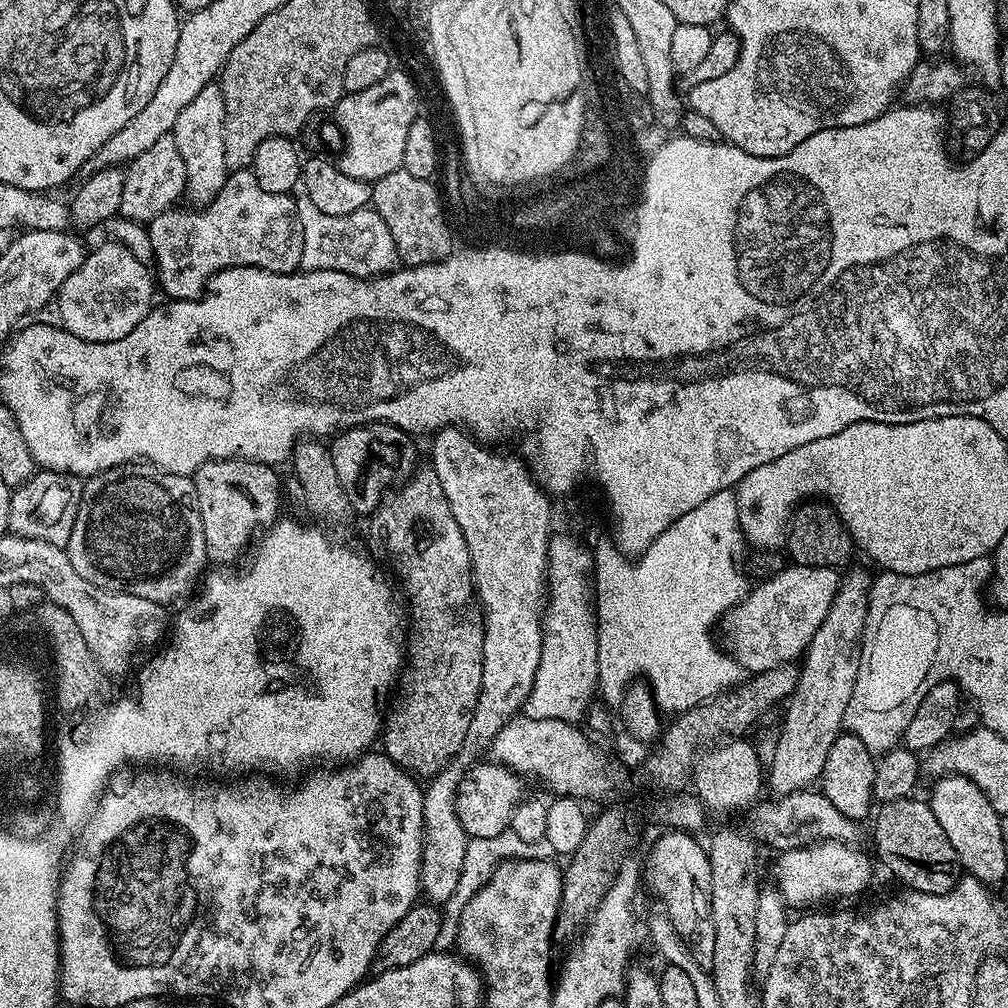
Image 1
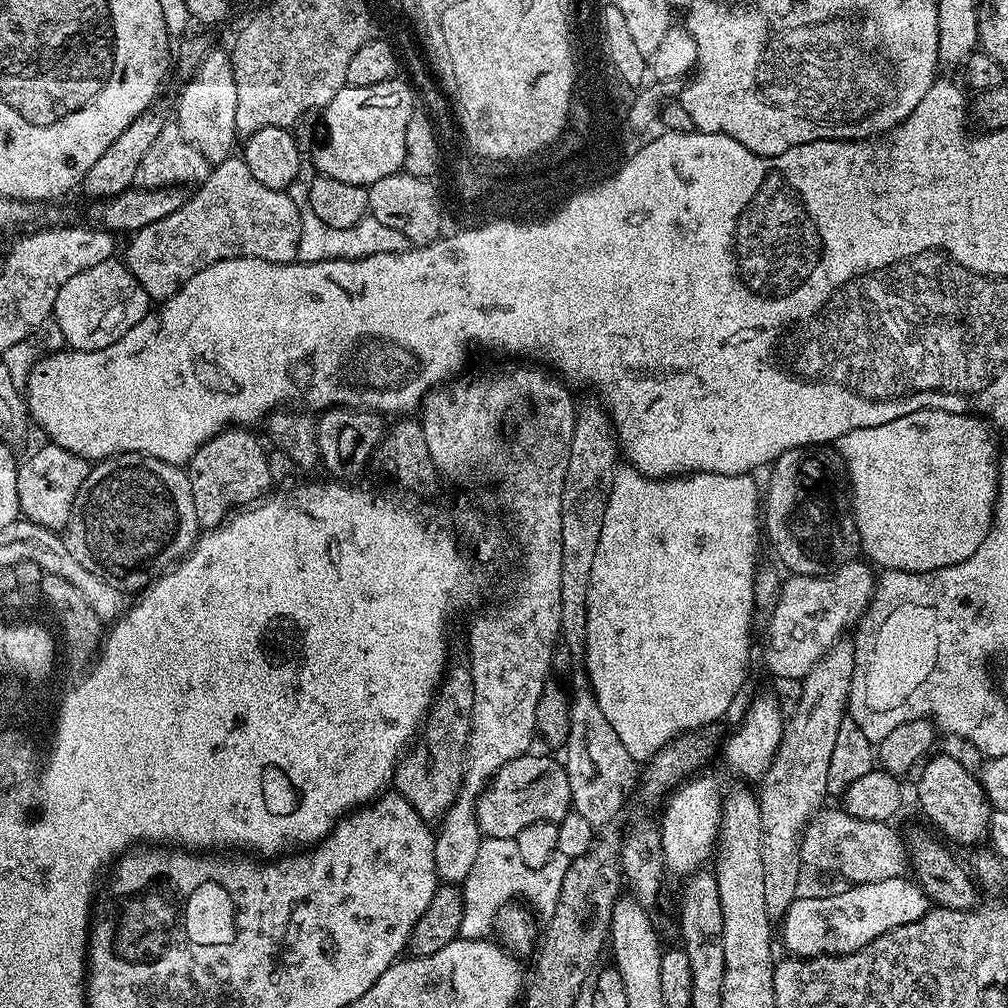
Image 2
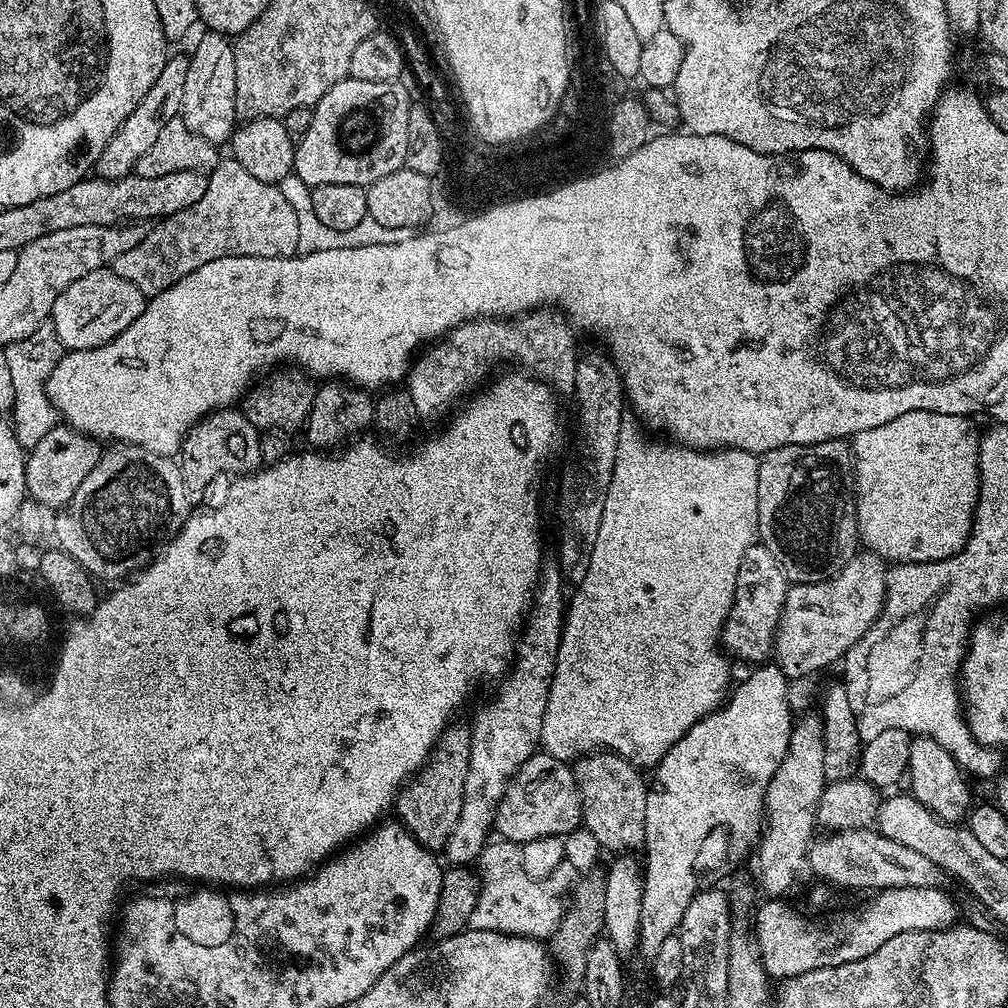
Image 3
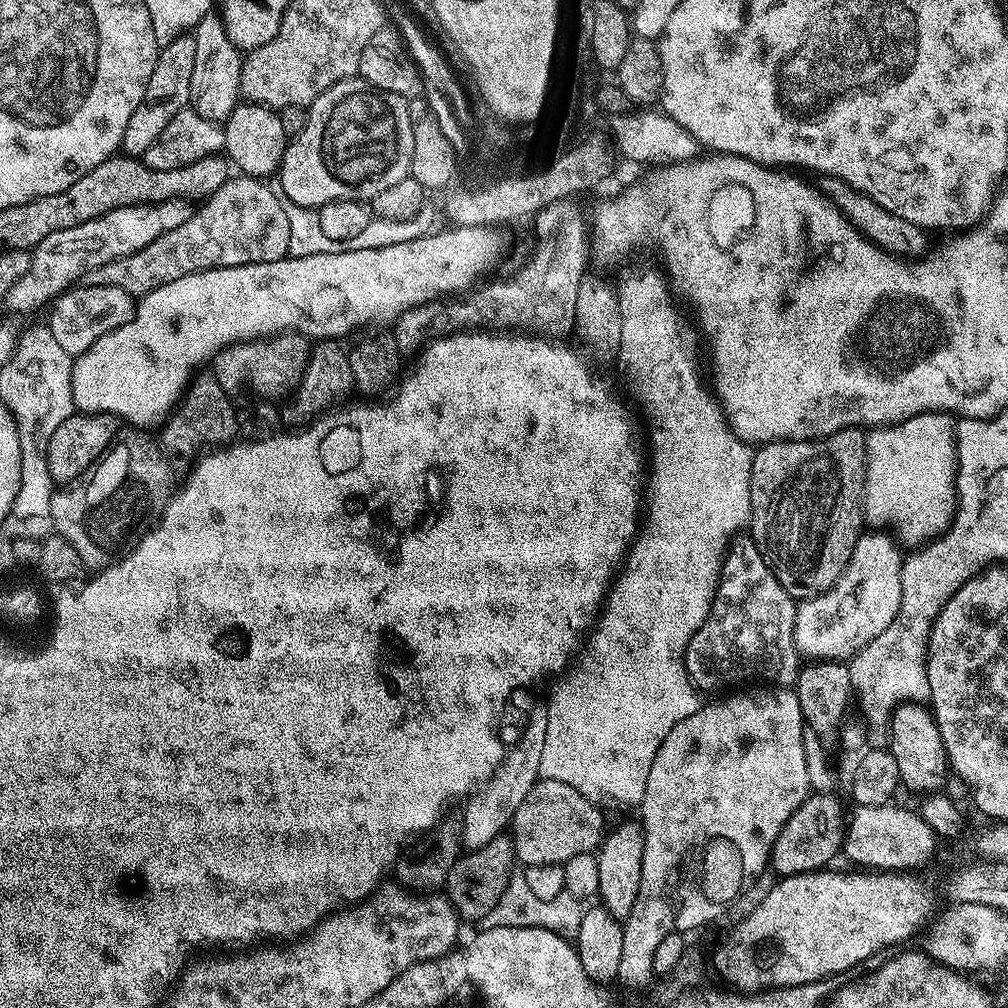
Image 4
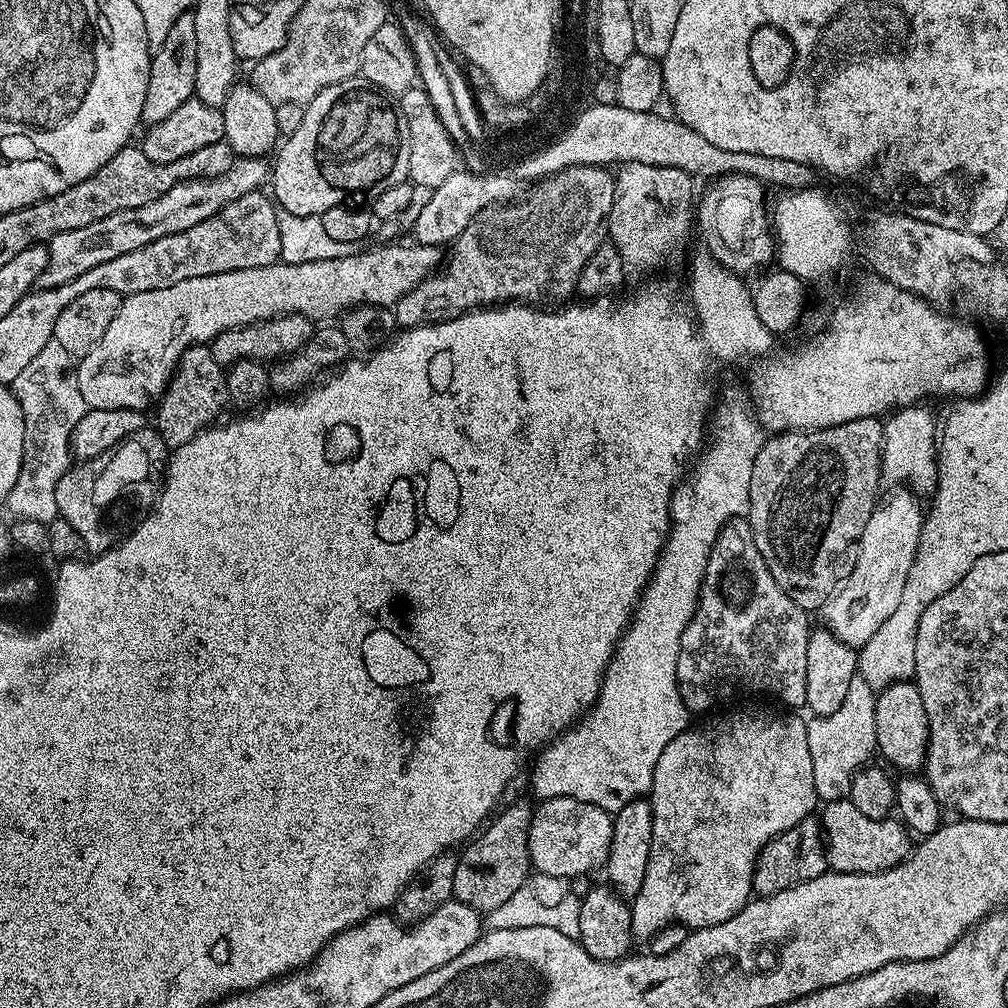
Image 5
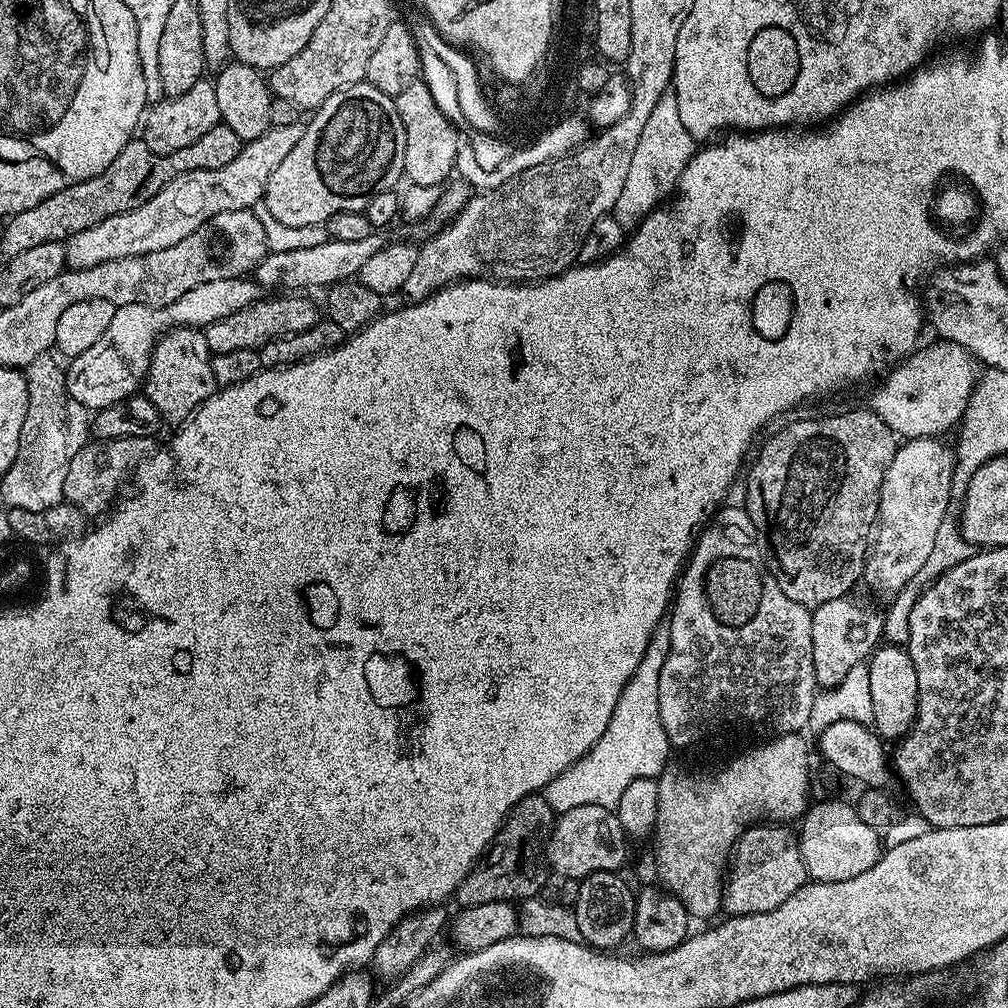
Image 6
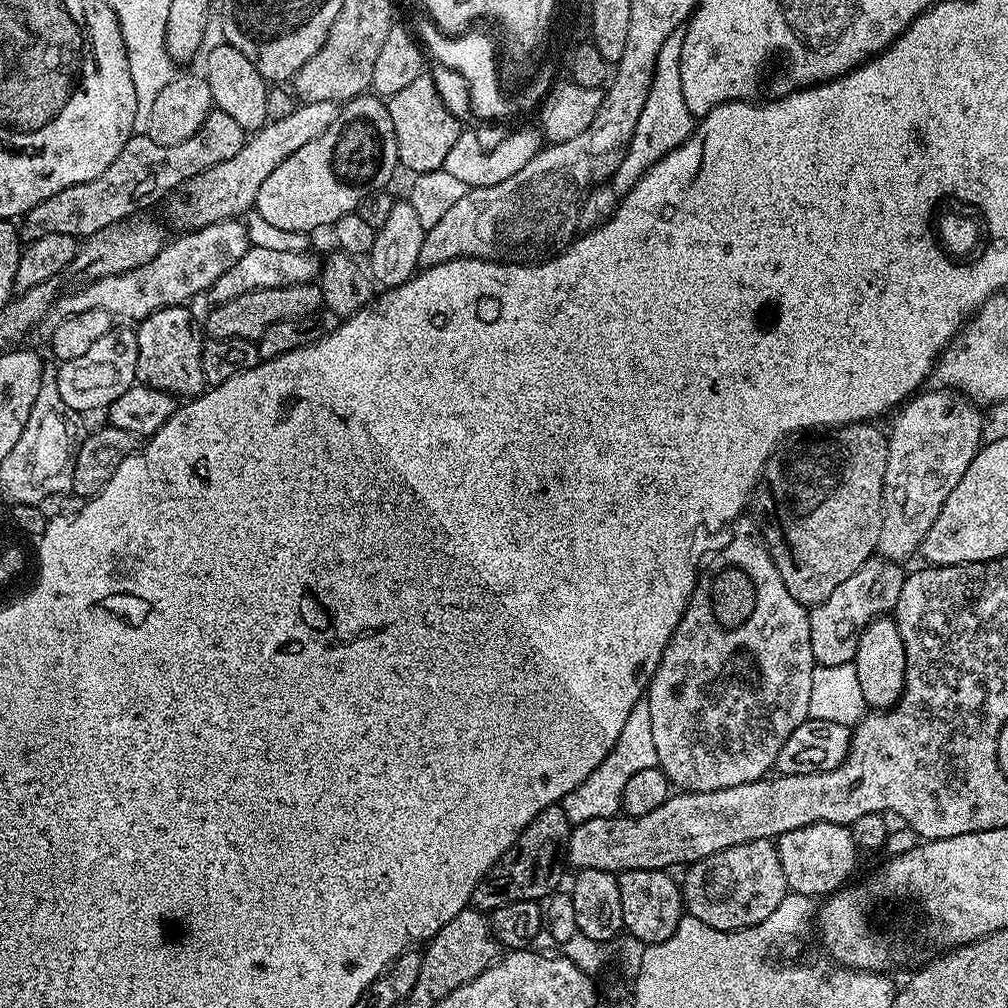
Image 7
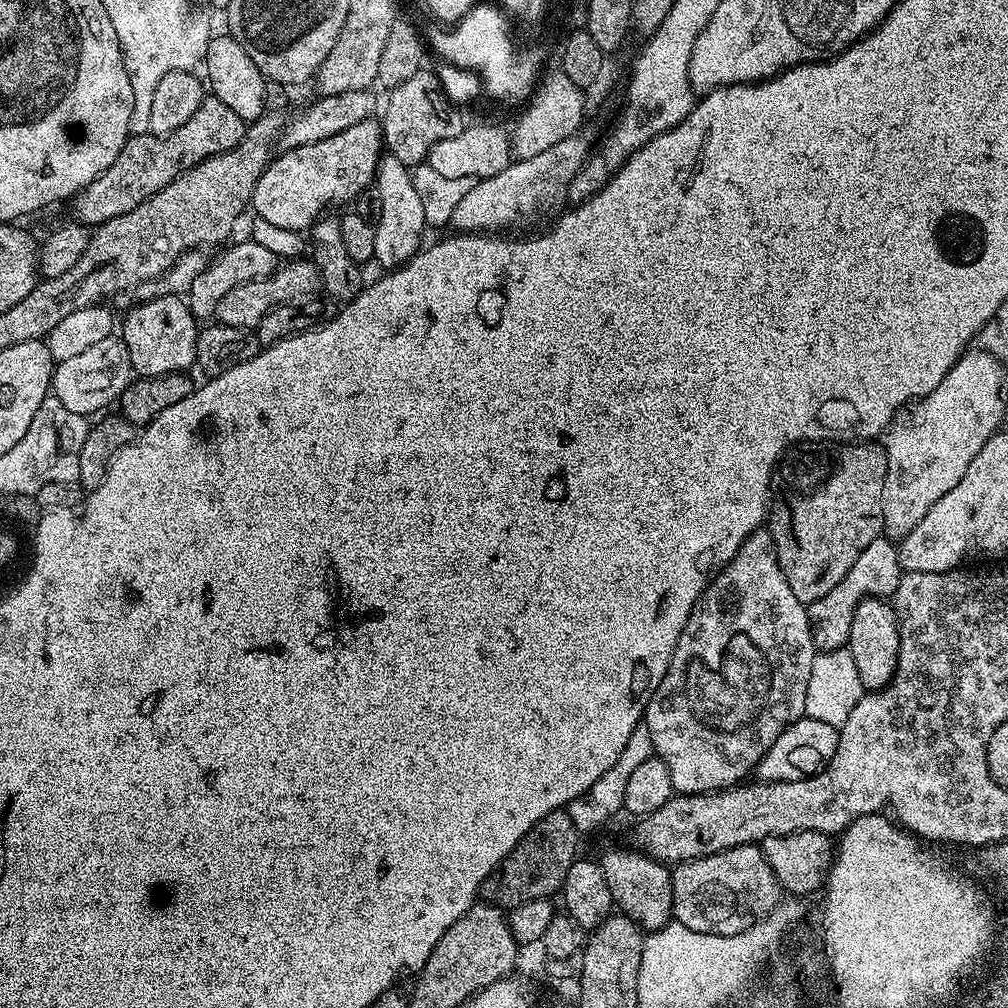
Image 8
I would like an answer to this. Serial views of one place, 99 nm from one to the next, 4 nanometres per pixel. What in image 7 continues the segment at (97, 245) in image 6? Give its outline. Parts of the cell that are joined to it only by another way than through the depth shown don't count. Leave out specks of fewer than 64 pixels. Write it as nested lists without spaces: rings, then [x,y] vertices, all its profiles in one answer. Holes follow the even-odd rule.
[[[335,100],[310,102],[309,104],[301,103],[296,107],[300,108],[286,113],[285,116],[278,117],[277,120],[276,117],[269,119],[259,132],[249,135],[244,141],[242,150],[238,150],[238,154],[234,154],[234,158],[206,170],[200,176],[193,176],[191,180],[185,180],[182,185],[184,200],[176,200],[172,204],[173,218],[184,220],[183,227],[185,229],[195,230],[205,228],[207,224],[213,224],[219,220],[240,218],[253,211],[258,198],[258,190],[262,190],[262,182],[266,182],[266,178],[270,178],[270,174],[274,170],[278,170],[278,166],[282,166],[282,162],[286,162],[286,158],[290,158],[290,154],[294,154],[294,150],[302,150],[302,146],[306,146],[306,142],[318,138],[318,134],[322,134],[322,130],[326,130],[326,126],[330,126],[330,122],[334,122],[338,111],[338,104]]]

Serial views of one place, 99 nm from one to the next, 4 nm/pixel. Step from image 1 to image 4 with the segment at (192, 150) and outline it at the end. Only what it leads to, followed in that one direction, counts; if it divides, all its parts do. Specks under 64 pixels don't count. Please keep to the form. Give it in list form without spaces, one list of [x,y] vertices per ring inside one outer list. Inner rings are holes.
[[[216,14],[204,15],[191,35],[194,38],[194,74],[190,74],[190,106],[195,112],[202,114],[202,118],[223,122],[242,100],[241,49],[230,42],[224,21]]]

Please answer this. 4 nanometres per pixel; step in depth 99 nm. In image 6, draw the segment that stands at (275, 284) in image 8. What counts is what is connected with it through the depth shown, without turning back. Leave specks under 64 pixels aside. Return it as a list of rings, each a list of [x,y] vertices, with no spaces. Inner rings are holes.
[[[272,294],[267,298],[261,298],[254,301],[250,306],[222,318],[218,322],[207,325],[203,329],[206,338],[206,346],[214,354],[230,354],[230,350],[246,350],[247,348],[261,349],[266,342],[275,340],[278,336],[293,336],[302,330],[310,330],[322,318],[322,312],[316,309],[316,304],[312,300],[307,300],[304,294]]]

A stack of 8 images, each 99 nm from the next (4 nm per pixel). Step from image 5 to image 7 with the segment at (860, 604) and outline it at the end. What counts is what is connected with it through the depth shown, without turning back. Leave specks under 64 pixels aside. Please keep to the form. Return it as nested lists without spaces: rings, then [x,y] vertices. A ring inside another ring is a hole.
[[[929,390],[930,392],[915,395],[899,409],[900,417],[896,420],[888,436],[888,461],[884,479],[884,525],[880,535],[879,555],[886,560],[905,562],[920,551],[920,543],[926,538],[938,510],[950,498],[950,490],[958,486],[966,466],[974,462],[977,452],[985,439],[985,417],[981,409],[967,399],[952,400],[953,393],[948,390]]]

